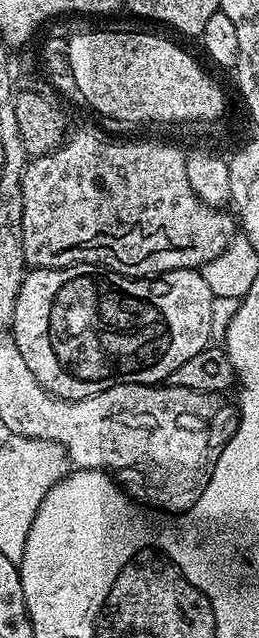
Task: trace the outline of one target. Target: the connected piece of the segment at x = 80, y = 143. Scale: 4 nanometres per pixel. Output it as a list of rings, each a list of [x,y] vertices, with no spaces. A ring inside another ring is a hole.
[[[99,130],[74,134],[48,154],[32,157],[23,169],[21,240],[28,267],[98,266],[130,278],[149,279],[174,270],[199,270],[225,252],[236,237],[236,215],[205,204],[189,188],[182,149],[163,142],[110,142]]]

